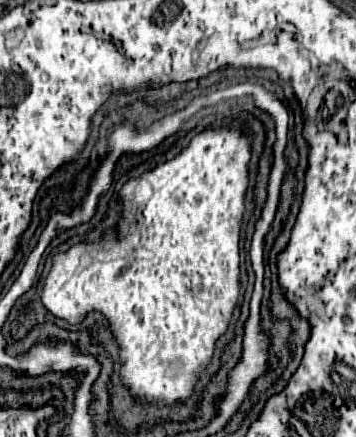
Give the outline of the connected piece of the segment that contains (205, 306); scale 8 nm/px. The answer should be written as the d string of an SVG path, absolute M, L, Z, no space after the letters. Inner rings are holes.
M231 124L229 128L221 130L203 130L199 136L195 136L179 156L173 160L159 164L153 172L145 172L141 178L127 182L121 188L121 198L123 198L123 224L119 224L119 232L111 240L103 240L99 244L77 244L71 246L65 254L57 254L53 258L53 268L45 280L41 300L45 308L55 316L69 320L77 324L89 310L101 310L109 318L109 330L115 334L115 340L121 348L121 358L125 360L121 374L123 382L131 388L131 394L139 394L155 404L171 404L173 400L189 398L193 394L193 386L199 378L201 368L211 360L215 340L225 332L227 322L233 314L233 308L239 298L239 222L243 214L243 200L245 200L245 190L249 182L249 172L247 164L251 158L251 138L241 136L237 130L239 124Z

